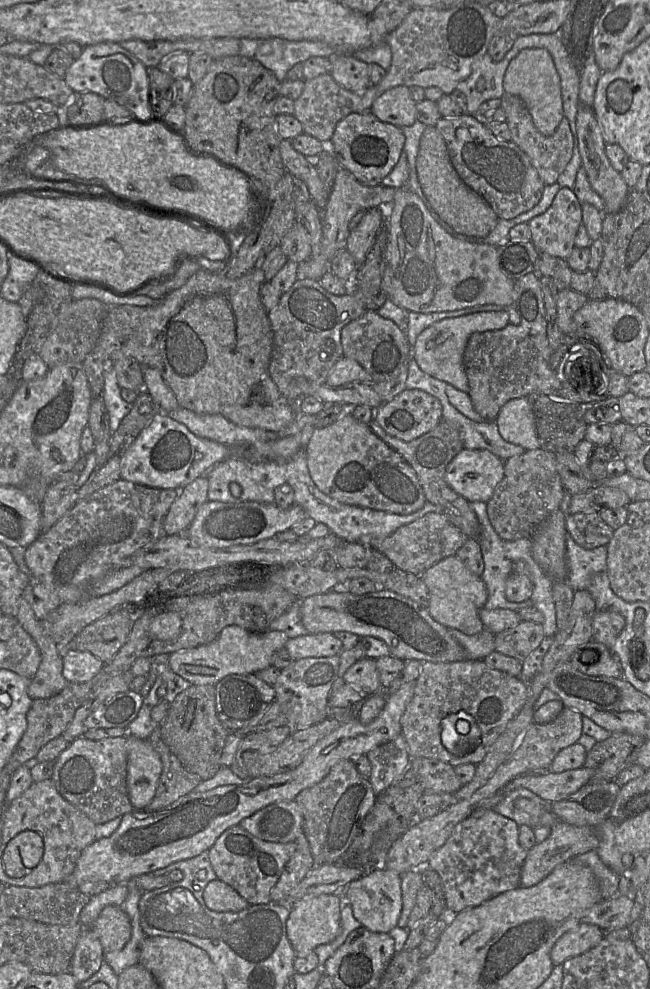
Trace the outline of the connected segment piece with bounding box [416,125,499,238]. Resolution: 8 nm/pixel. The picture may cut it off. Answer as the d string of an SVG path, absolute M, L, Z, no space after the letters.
M435 125L427 126L422 133L416 159L416 172L430 205L456 234L484 238L495 228L499 221L497 214L485 199L459 177L451 163L445 140Z

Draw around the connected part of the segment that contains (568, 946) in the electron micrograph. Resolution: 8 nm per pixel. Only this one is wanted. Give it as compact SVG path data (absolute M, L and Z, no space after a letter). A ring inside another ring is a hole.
M580 923L576 928L563 934L550 951L555 965L579 956L597 946L605 938L604 931L594 924Z

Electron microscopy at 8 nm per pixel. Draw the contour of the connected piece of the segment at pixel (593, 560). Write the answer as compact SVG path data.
M567 533L566 560L568 574L566 581L574 591L587 589L593 575L607 572L607 546L586 549Z

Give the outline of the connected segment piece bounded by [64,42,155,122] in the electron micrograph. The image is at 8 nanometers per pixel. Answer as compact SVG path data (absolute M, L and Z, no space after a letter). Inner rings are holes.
M104 42L84 47L80 57L68 68L64 80L76 93L93 92L126 107L139 122L155 119L149 100L148 68L120 43Z

